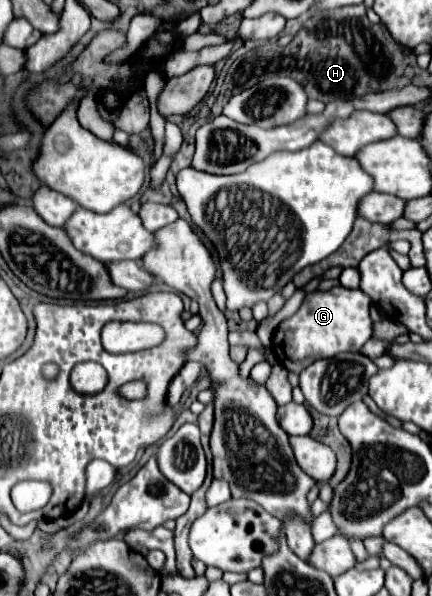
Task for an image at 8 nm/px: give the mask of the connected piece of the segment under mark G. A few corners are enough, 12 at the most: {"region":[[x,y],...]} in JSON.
{"region":[[306,295],[272,349],[300,373],[372,337],[370,297]]}

